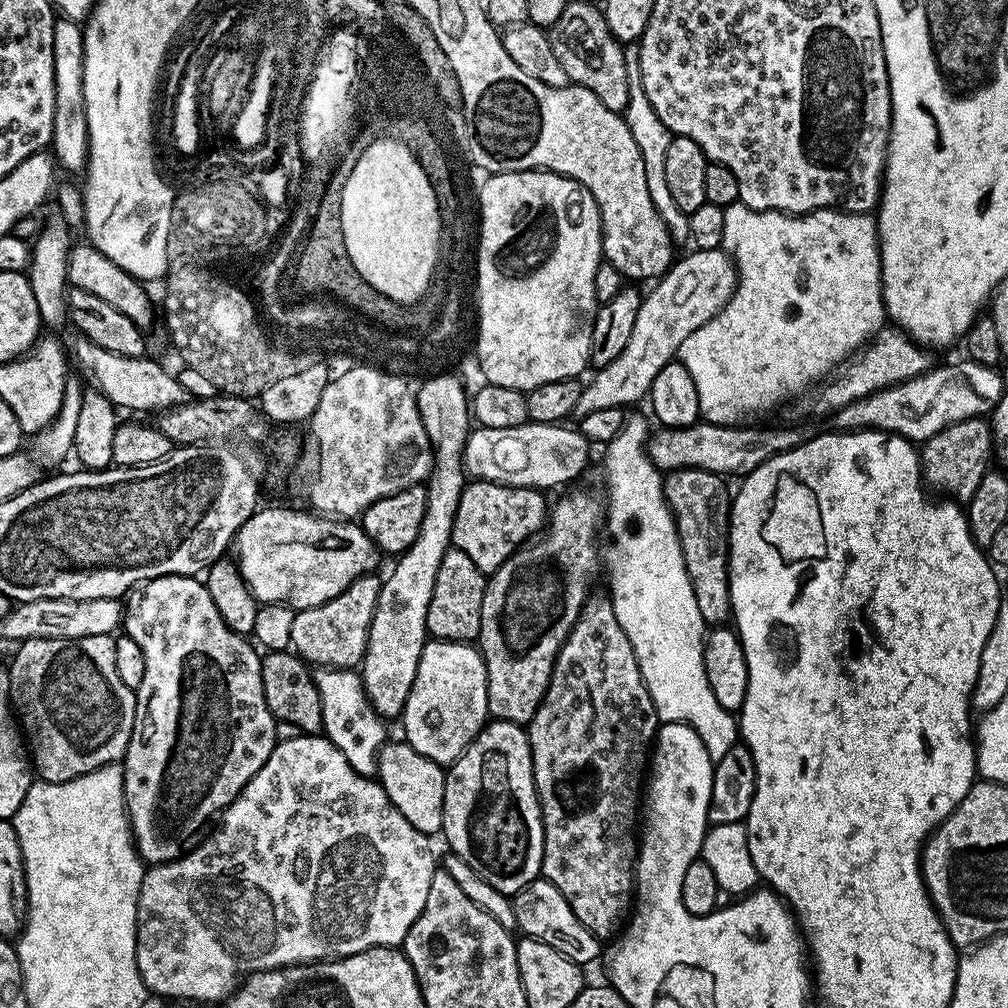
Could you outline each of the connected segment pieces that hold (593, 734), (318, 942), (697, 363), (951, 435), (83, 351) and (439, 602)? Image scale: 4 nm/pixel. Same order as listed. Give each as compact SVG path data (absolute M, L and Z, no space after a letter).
M593 595L584 603L584 608L580 612L579 618L576 619L576 625L570 630L562 650L558 650L548 689L534 714L534 718L527 724L526 731L532 755L536 797L540 799L540 817L544 823L544 857L540 871L543 879L549 880L558 888L562 898L569 903L570 909L577 915L579 922L582 922L587 930L592 931L599 938L606 938L608 935L611 937L621 927L634 900L634 865L638 851L636 833L638 809L642 804L642 785L646 780L646 769L650 764L650 749L656 738L657 727L656 707L644 685L636 655L630 646L630 638L626 638L626 630L622 630L622 626L618 626L618 618L612 609L611 599L607 595Z
M292 734L289 740L281 739L277 743L276 749L270 754L270 758L266 758L262 770L258 770L258 774L254 774L254 778L250 778L250 782L246 782L246 786L240 791L238 798L234 798L234 802L224 809L219 820L220 829L213 836L206 837L193 852L191 849L185 851L184 855L177 860L151 865L142 878L138 906L136 907L136 961L142 982L148 987L149 993L156 995L157 992L160 996L173 996L176 1000L220 1000L220 1002L224 1002L234 991L234 985L237 983L236 976L244 978L254 972L265 972L271 968L285 968L287 964L335 960L342 956L353 956L359 952L365 952L368 948L394 948L403 945L410 926L414 926L418 914L422 914L422 910L426 906L426 894L430 894L430 878L434 878L434 874L438 871L438 860L432 857L432 848L428 845L429 837L423 832L414 830L414 826L410 826L410 822L406 822L406 818L402 818L402 814L390 802L379 779L356 772L350 762L346 762L346 754L342 754L342 750L338 750L338 746L334 746L334 742L330 742L323 734Z
M739 202L724 209L726 214L726 230L724 231L725 252L732 257L736 266L736 289L726 302L726 306L706 326L698 326L686 342L682 342L678 353L679 363L690 370L690 378L698 386L698 402L700 415L707 423L736 426L748 422L751 416L760 416L763 412L772 412L779 404L792 400L796 395L807 393L817 382L829 375L837 366L844 363L853 352L860 351L886 324L884 310L884 291L880 281L880 239L876 233L875 215L866 212L846 212L834 208L819 208L816 212L793 214L791 212L759 212L747 208Z
M978 416L954 422L946 426L946 430L923 441L919 454L920 470L925 485L933 493L940 492L936 494L943 494L956 502L967 502L970 498L974 498L978 482L982 482L982 478L990 470L988 459L991 461L994 456L991 423Z
M80 342L76 356L86 371L92 372L95 387L117 409L129 408L132 412L156 412L163 414L169 408L187 404L190 395L183 388L176 374L168 373L156 360L148 360L147 355L123 356L102 350L96 344Z
M449 547L442 558L442 566L438 566L438 578L434 578L434 594L430 594L430 606L426 610L428 636L434 640L479 641L482 626L482 598L487 585L486 573L478 570L478 566L474 566L473 560L467 554L462 554L462 550Z

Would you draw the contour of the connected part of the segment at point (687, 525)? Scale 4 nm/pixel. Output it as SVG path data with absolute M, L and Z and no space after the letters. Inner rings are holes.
M701 468L672 470L664 476L664 496L668 499L668 509L676 520L676 533L682 546L682 558L694 599L698 601L698 614L702 614L705 625L720 626L732 615L730 602L730 578L728 577L728 519L732 513L732 496L725 477Z

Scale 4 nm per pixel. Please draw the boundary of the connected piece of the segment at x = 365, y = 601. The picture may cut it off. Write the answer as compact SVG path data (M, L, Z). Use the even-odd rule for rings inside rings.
M376 574L359 576L346 590L342 590L342 594L330 598L330 602L299 609L294 618L291 643L296 655L312 666L355 669L364 658L381 583L381 577Z

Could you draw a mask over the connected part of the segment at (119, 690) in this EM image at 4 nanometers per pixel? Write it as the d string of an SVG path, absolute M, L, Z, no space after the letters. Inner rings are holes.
M87 636L73 640L34 638L23 641L17 648L20 649L8 668L8 698L30 745L30 763L35 775L45 784L57 784L123 761L134 730L136 693L122 682L122 678L118 678L118 662L114 662L115 639L112 636Z

